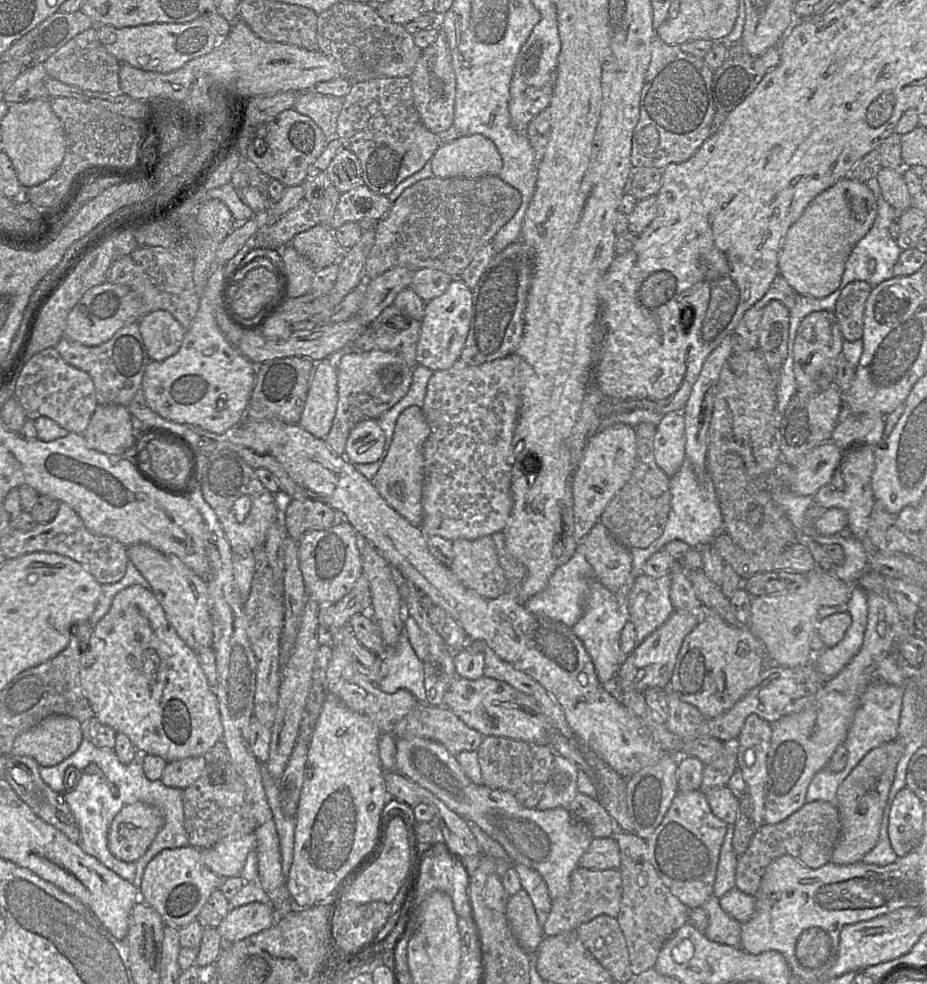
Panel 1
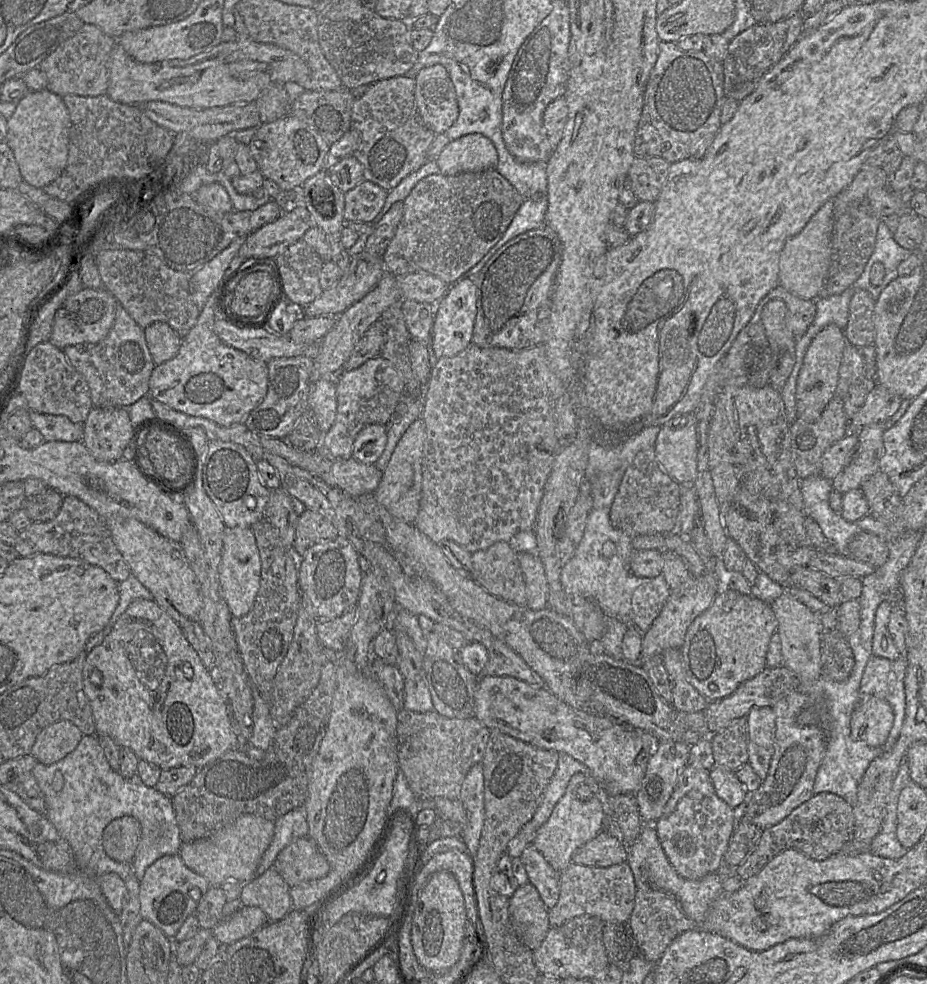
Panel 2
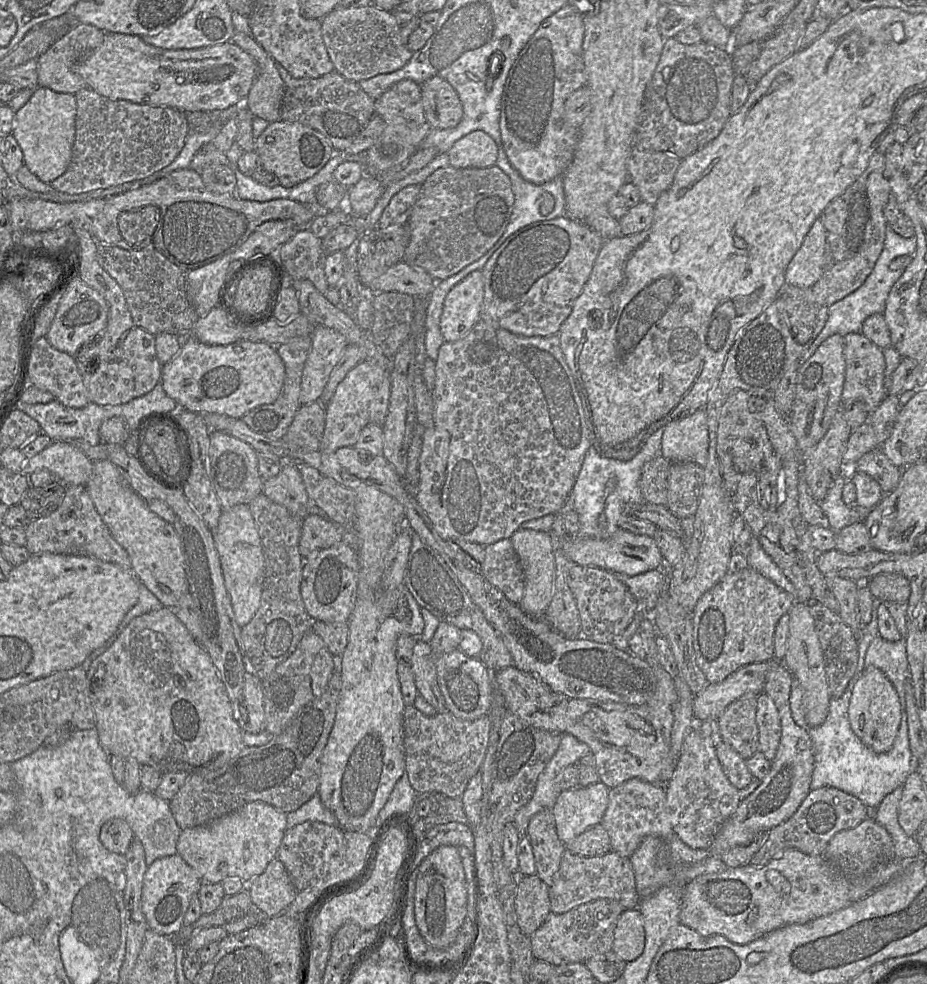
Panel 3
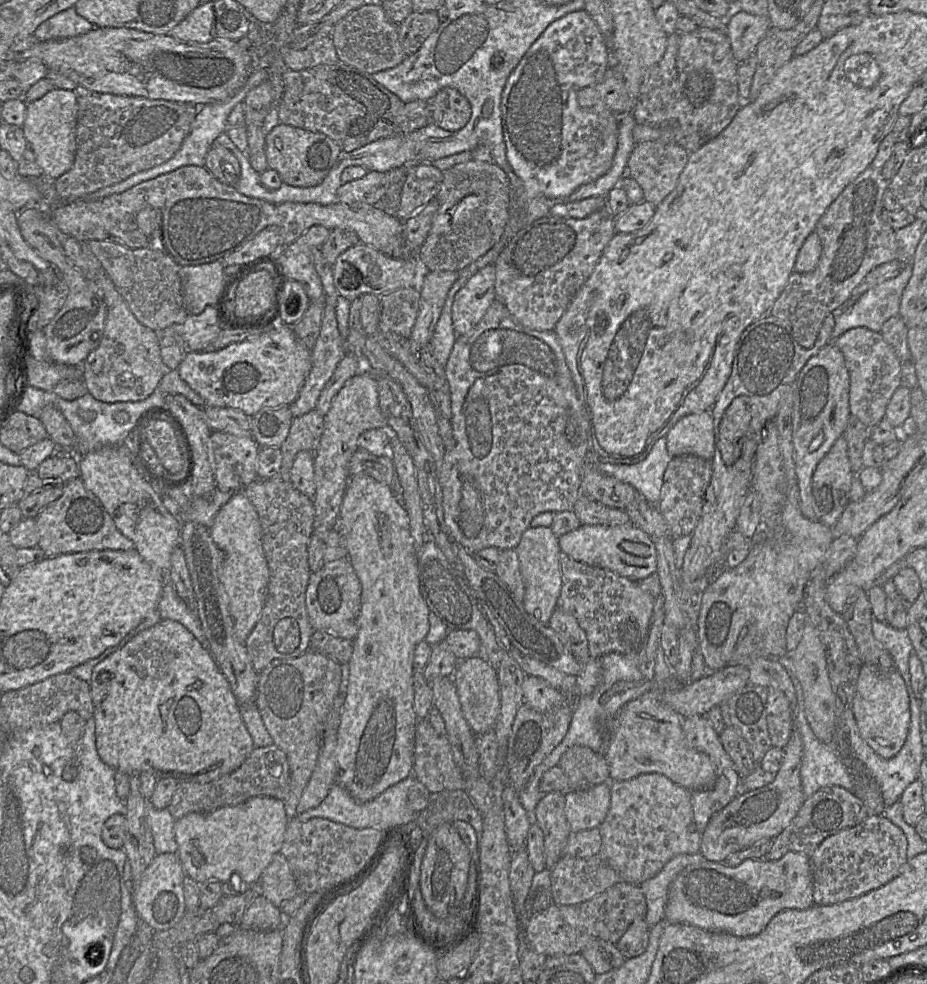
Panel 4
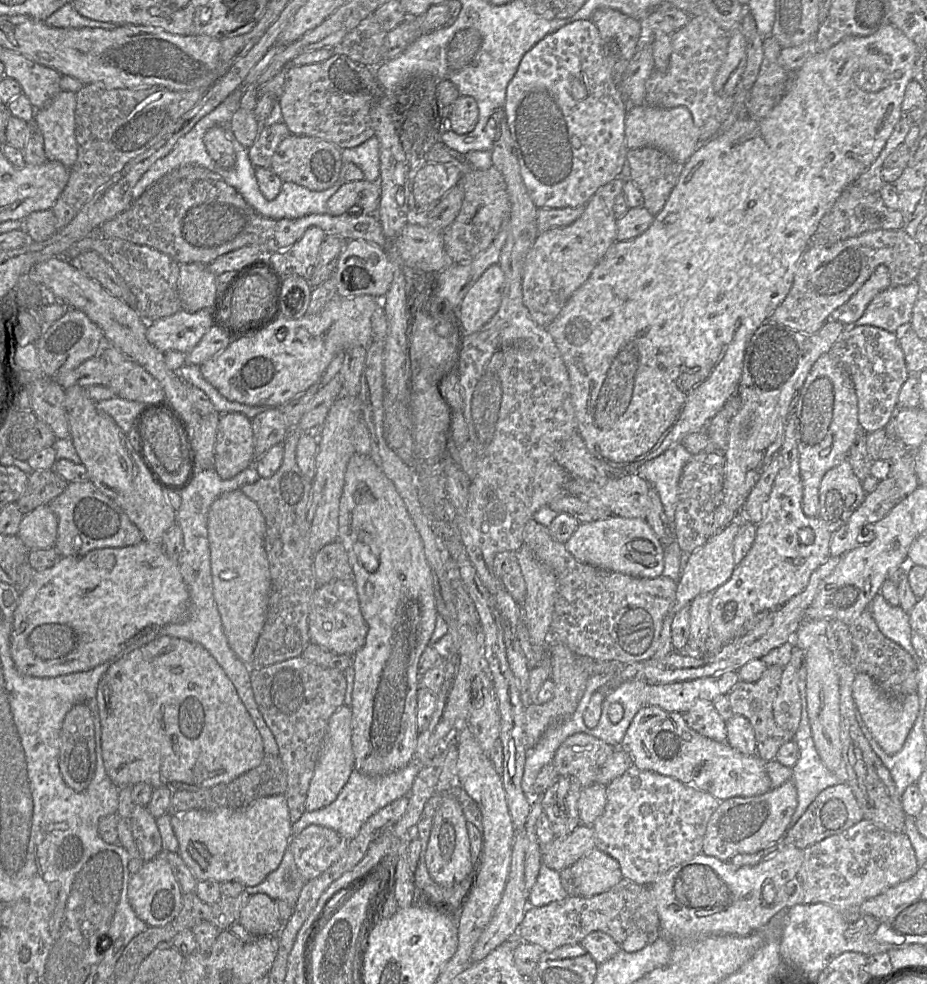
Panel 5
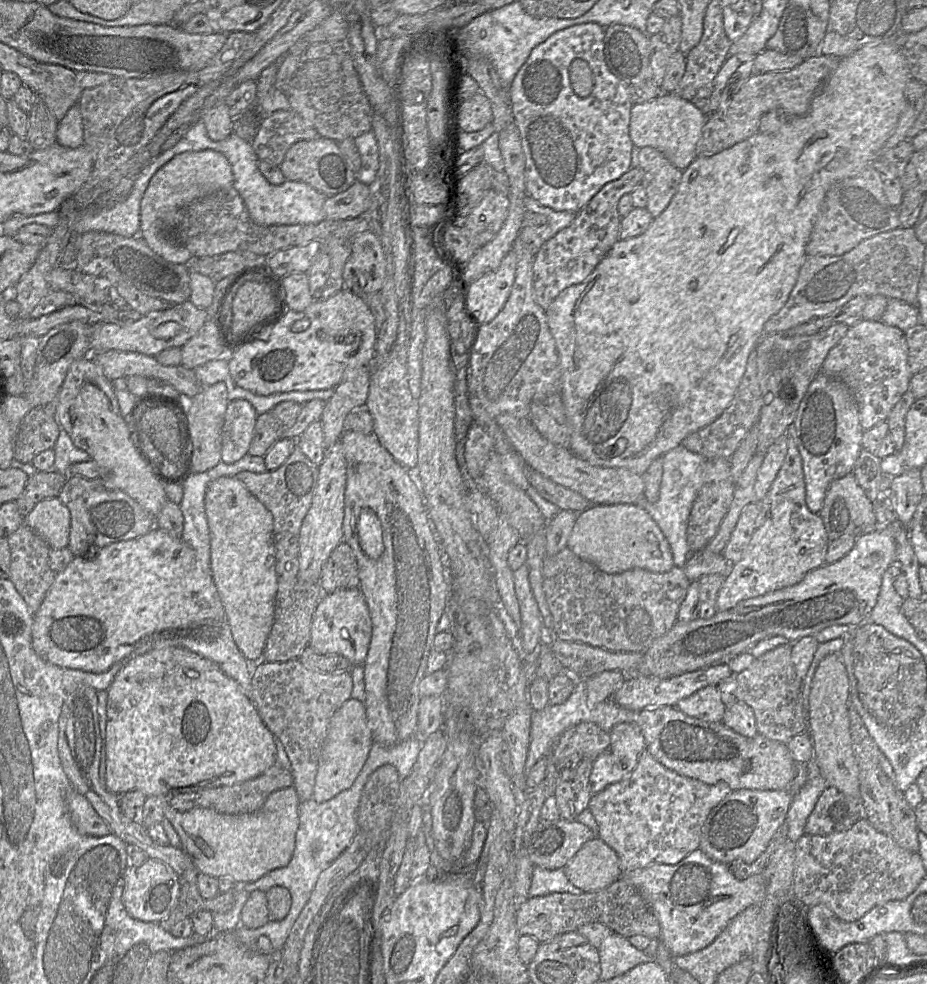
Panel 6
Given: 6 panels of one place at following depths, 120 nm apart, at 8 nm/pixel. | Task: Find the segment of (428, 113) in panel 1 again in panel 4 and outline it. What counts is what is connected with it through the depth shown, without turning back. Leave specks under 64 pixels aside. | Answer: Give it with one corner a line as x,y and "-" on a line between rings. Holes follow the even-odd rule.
444,87
429,100
431,122
447,131
458,131
471,117
471,105
457,89

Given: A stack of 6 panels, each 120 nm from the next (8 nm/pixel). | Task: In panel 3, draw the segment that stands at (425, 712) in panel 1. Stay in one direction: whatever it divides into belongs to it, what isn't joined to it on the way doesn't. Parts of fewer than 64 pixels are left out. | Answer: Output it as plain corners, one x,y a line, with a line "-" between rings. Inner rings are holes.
407,705
403,715
405,772
418,795
441,793
461,797
469,780
481,769
488,747
491,719
462,720
450,712
429,717

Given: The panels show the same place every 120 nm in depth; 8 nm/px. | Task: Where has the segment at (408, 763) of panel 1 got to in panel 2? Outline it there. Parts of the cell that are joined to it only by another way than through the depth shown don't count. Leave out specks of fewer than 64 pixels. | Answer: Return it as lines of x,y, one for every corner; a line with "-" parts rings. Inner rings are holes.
566,790
548,820
535,832
532,844
553,869
562,873
572,862
576,849
593,839
603,829
604,815
603,795
594,795
587,801
581,801
572,790

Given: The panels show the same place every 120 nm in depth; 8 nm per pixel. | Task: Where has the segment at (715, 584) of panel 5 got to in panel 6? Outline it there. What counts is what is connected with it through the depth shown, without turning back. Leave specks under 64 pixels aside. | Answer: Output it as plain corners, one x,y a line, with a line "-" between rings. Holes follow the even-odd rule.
703,549
695,554
690,554
683,569
686,577
692,583
710,574
727,577
731,572
731,566
722,554
711,553

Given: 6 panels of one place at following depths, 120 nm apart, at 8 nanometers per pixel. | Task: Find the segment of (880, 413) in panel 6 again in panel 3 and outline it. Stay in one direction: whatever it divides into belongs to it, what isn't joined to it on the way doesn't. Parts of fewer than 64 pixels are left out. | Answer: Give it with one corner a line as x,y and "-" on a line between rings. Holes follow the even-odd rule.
849,333
844,336
844,346
843,353
846,362
846,370
845,370
845,382
843,386
841,401
842,401
842,409
844,404
850,404
855,400
861,400
865,402
869,414
873,412
888,396
887,390
885,387
885,357
883,354
883,350
874,344
871,340
869,340
862,333

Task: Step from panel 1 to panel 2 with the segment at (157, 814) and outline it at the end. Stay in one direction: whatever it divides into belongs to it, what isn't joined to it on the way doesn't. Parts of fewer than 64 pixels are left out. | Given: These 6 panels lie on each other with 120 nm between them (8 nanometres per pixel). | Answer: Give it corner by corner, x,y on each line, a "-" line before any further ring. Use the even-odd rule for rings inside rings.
132,816
112,820
102,834
102,845
112,859
131,863
141,839
141,826

